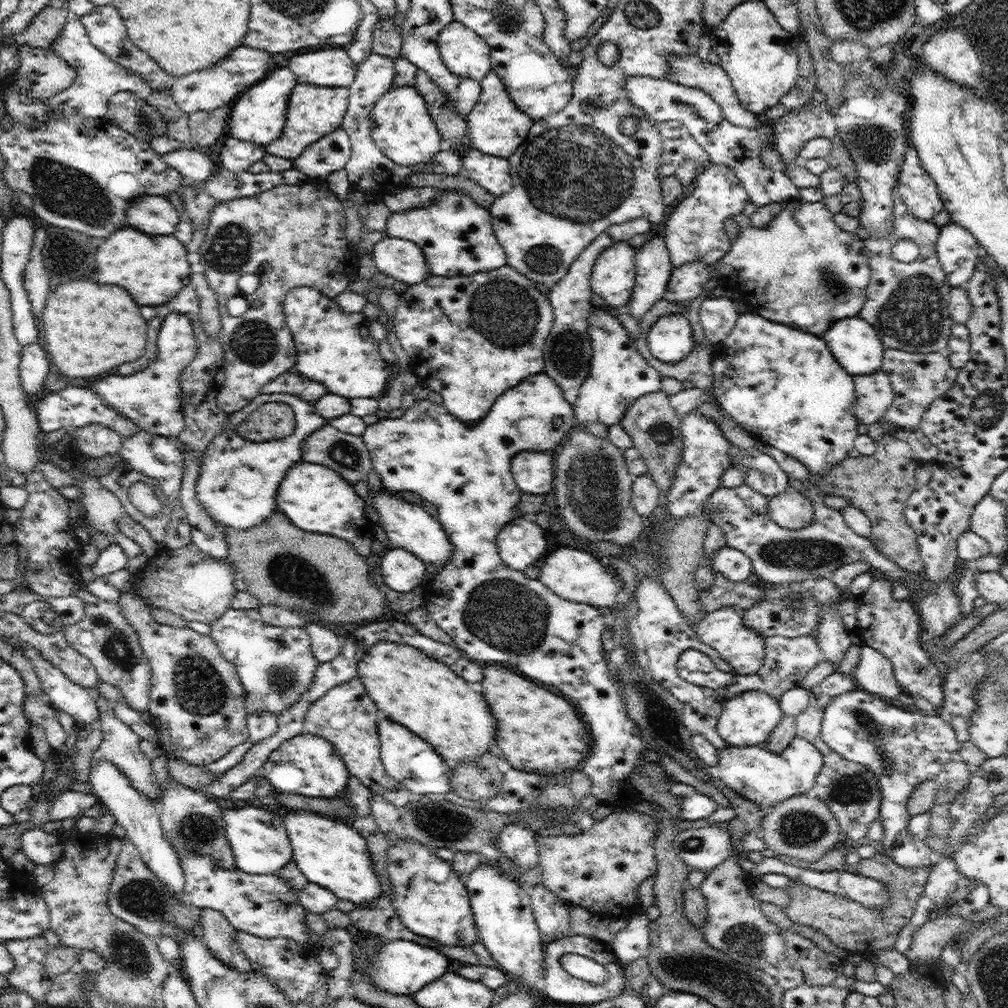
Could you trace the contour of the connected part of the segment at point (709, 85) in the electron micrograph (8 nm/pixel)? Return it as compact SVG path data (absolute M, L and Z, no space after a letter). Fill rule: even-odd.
M670 54L670 58L668 58L668 69L672 71L674 82L680 82L682 85L696 87L706 92L718 105L720 105L724 118L734 123L734 126L756 128L764 125L764 122L760 121L756 114L750 112L750 110L741 104L741 101L737 98L730 77L720 64L702 62L697 54L690 54L690 56L676 56L676 54Z

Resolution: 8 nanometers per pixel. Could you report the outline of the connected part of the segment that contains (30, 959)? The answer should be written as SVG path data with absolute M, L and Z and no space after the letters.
M44 936L22 940L6 940L8 952L12 954L15 968L8 973L7 980L16 990L24 991L36 999L36 1004L46 1002L47 992L55 976L48 973L44 957L51 946Z

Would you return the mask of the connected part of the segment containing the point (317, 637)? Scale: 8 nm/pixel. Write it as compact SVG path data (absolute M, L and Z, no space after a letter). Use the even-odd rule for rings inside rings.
M312 620L305 629L310 635L312 653L318 662L328 662L342 652L342 639L338 638L336 631L326 628L324 623Z

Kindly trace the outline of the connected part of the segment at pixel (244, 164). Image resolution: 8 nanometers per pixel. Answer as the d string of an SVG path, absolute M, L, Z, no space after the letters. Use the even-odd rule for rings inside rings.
M225 136L222 138L220 147L220 162L222 168L230 172L248 171L255 162L262 160L265 153L265 147L256 145L254 142Z

